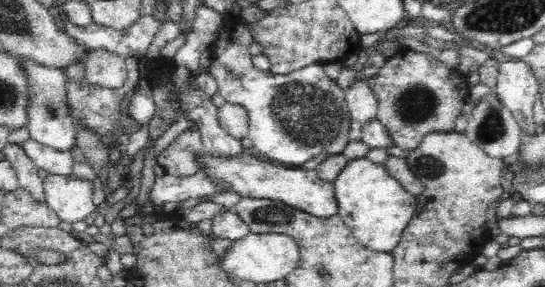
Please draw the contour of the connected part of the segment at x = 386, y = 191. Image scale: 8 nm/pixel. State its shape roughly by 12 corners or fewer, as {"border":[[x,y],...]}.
{"border":[[349,160],[333,182],[363,247],[394,250],[418,208],[383,164]]}

